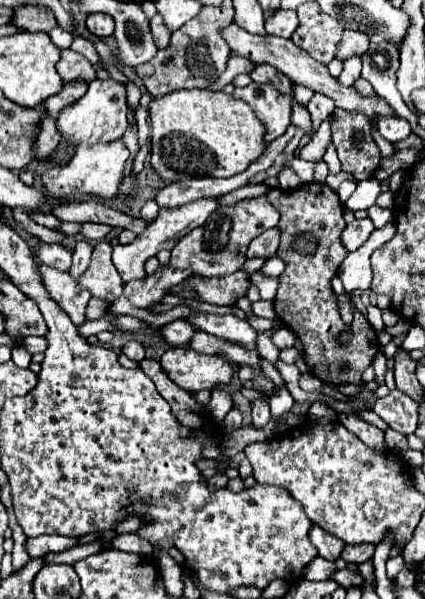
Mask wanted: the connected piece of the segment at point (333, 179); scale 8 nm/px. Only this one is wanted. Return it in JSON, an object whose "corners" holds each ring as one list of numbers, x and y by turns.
{"corners":[[342,171,339,174,329,173,326,178,326,185,328,185,334,191,337,191,338,185,346,179,354,181,355,183,358,183,358,181,356,181,356,179,354,179,354,177,350,175,350,173,346,173]]}

